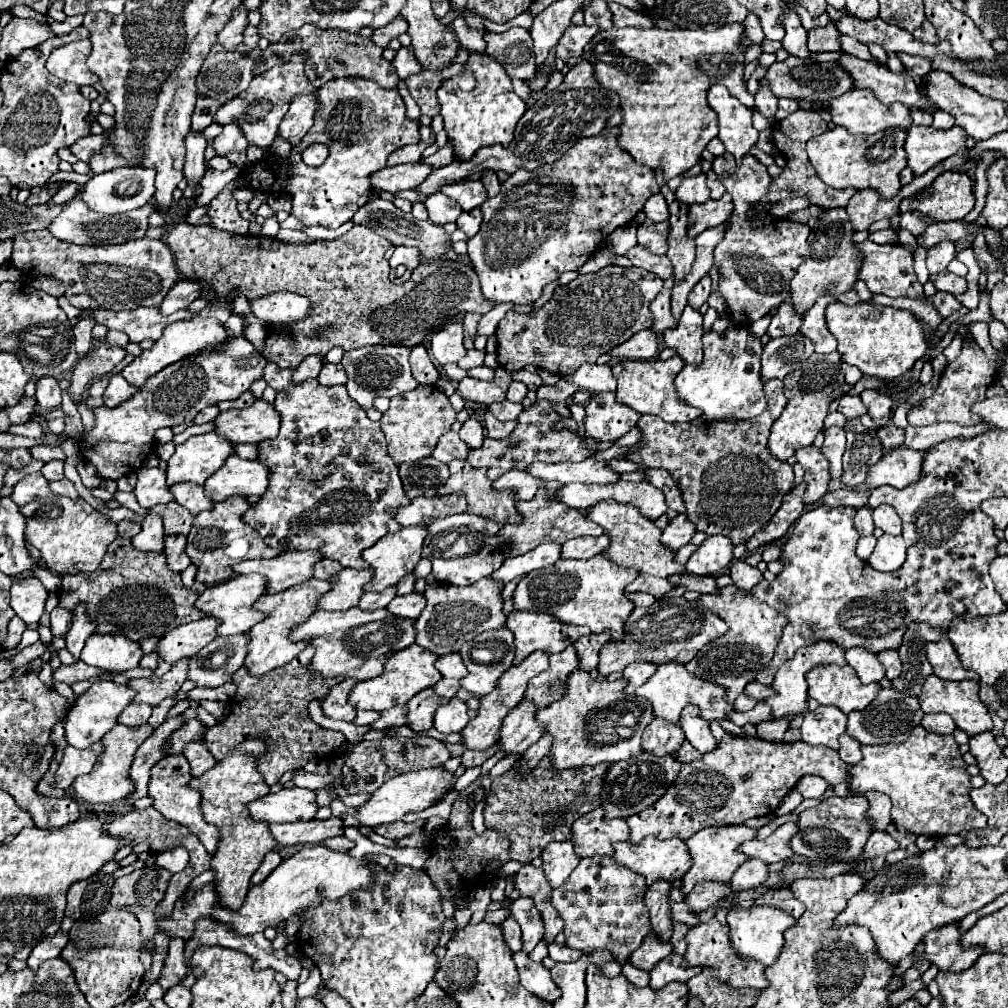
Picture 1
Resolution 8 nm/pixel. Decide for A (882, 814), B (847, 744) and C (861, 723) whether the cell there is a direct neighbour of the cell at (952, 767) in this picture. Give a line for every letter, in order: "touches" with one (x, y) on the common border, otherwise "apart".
A: touches (887, 796)
B: touches (861, 757)
C: touches (892, 742)

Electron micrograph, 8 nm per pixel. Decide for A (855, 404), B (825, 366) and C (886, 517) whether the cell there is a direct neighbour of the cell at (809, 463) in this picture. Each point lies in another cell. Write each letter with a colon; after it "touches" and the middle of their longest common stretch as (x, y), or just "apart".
A: apart
B: touches (802, 448)
C: apart

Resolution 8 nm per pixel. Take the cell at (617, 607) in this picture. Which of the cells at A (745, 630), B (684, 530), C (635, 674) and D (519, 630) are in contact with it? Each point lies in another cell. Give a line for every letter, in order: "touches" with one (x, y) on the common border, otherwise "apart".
A: apart
B: apart
C: apart
D: touches (554, 618)

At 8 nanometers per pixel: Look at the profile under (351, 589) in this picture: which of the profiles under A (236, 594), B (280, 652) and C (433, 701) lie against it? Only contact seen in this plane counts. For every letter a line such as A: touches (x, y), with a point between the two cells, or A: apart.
A: apart
B: touches (322, 594)
C: apart

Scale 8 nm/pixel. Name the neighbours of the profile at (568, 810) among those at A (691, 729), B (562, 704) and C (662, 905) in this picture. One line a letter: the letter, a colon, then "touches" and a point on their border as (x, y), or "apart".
A: apart
B: touches (574, 767)
C: apart

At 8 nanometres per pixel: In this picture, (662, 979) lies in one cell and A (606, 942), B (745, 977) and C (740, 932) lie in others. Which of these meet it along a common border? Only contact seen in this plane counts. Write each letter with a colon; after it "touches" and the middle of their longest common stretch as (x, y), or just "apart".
A: apart
B: touches (690, 966)
C: apart

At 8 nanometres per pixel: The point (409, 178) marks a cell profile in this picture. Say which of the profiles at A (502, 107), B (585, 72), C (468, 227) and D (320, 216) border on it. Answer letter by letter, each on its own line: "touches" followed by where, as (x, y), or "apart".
A: apart
B: touches (423, 179)
C: apart
D: touches (373, 173)

